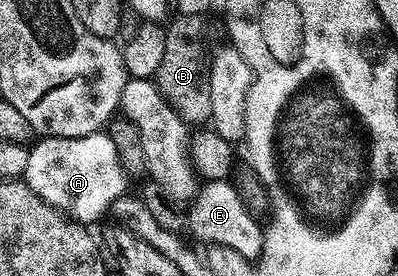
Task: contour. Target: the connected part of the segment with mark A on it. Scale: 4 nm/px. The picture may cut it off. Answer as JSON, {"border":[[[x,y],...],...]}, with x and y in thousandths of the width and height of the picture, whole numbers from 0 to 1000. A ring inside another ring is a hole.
{"border":[[[261,475],[204,496],[101,496],[73,536],[55,652],[116,736],[214,808],[269,775],[286,721],[317,699],[317,630],[296,591],[296,547]]]}

